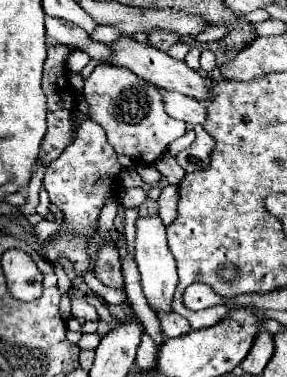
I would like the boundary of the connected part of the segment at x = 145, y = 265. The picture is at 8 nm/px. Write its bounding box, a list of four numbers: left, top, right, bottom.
[135,215,177,313]

